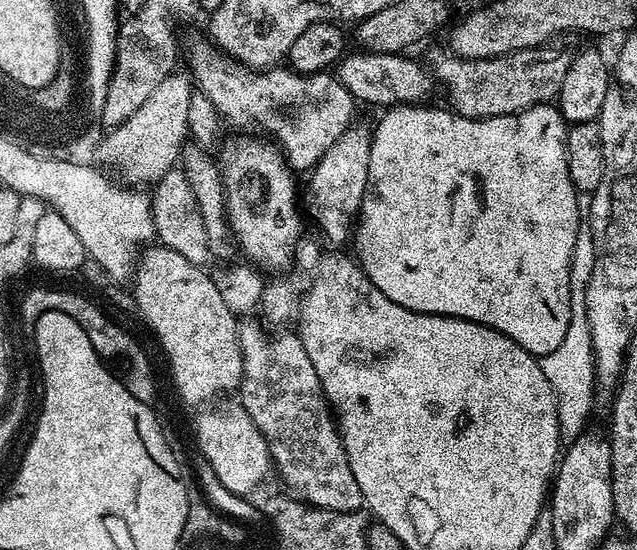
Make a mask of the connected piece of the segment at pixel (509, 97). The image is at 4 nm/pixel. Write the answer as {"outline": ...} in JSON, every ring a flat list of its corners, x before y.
{"outline":[[551,46,522,49,520,52,511,52,506,56,495,56,486,60,467,60,465,57,454,54,439,56,435,60,433,76,447,87,447,96,450,107,461,116,468,116,474,120,493,118,520,112,532,108,535,104,546,104,554,101,559,94,559,87,565,78,565,70,569,70,569,62,573,58,572,49,563,48,554,52]]}

